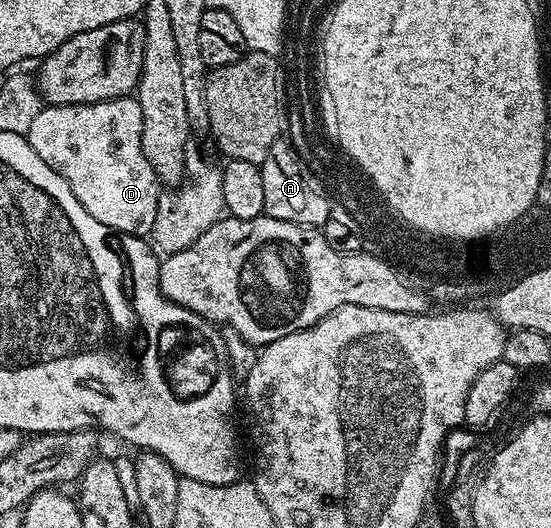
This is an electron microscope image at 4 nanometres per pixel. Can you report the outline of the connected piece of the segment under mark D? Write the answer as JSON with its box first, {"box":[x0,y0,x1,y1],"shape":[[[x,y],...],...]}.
{"box":[26,97,160,236],"shape":[[[137,97],[109,99],[82,105],[43,105],[32,120],[26,139],[72,188],[72,196],[100,224],[119,234],[146,236],[154,229],[160,183],[142,151],[142,112]]]}

